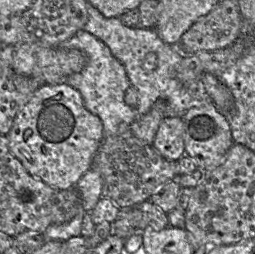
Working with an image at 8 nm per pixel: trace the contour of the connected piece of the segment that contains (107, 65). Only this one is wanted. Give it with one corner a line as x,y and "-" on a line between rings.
84,30
78,31
71,38
55,47
59,49
78,49
86,57
85,67
80,72
69,76
65,83
78,90
86,109
101,119
104,138
130,129
137,118
137,111
124,102
124,94
131,84
124,66
111,54
109,48

